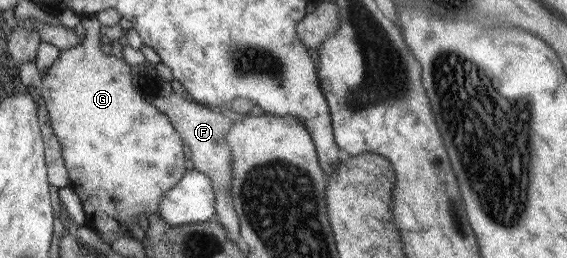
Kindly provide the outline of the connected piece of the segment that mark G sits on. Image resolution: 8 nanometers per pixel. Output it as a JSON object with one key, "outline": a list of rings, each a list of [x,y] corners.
{"outline":[[[81,16],[80,23],[84,28],[84,38],[77,46],[60,51],[57,59],[55,59],[55,62],[49,67],[45,75],[39,73],[33,61],[21,64],[19,68],[19,80],[21,80],[21,85],[24,90],[33,88],[37,96],[39,96],[41,100],[44,100],[43,104],[45,104],[45,110],[48,112],[47,116],[49,116],[51,130],[62,150],[64,167],[67,169],[68,179],[70,180],[69,188],[73,190],[73,193],[75,193],[81,202],[85,217],[84,226],[90,228],[90,230],[94,230],[94,232],[99,232],[101,240],[108,242],[108,240],[112,240],[112,238],[116,236],[117,232],[129,233],[131,225],[134,224],[134,222],[139,222],[139,214],[147,215],[148,213],[157,213],[161,197],[163,197],[167,191],[173,189],[173,186],[181,180],[181,177],[187,170],[185,169],[182,140],[164,114],[159,112],[153,105],[149,105],[145,102],[133,88],[131,84],[131,67],[129,67],[123,59],[117,59],[111,55],[105,56],[99,49],[100,41],[98,33],[100,32],[100,22],[94,16]]]}

